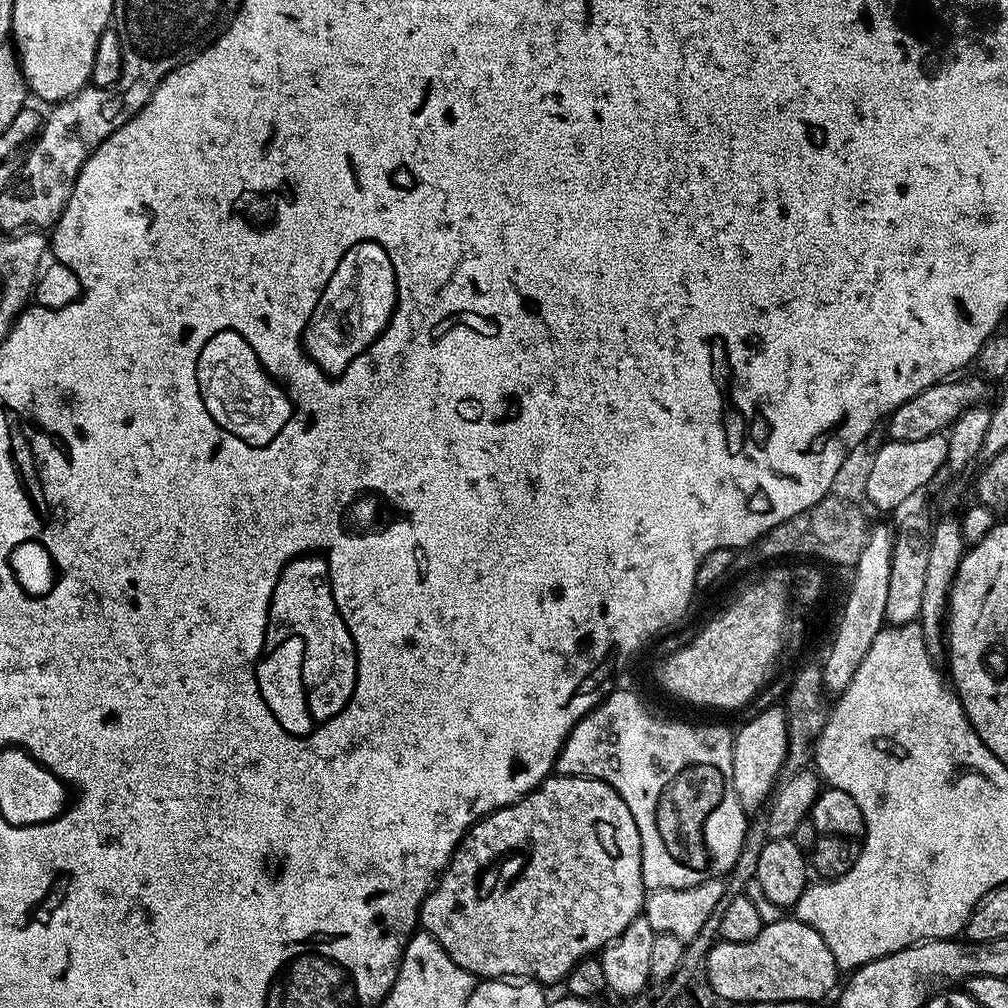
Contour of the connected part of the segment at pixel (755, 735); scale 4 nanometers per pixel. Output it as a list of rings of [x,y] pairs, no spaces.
[[[768,708],[765,712],[758,713],[753,720],[746,721],[741,726],[740,732],[738,728],[735,733],[732,745],[734,746],[734,790],[745,813],[752,814],[755,808],[763,809],[769,803],[784,772],[784,760],[788,757],[788,717],[785,709]]]

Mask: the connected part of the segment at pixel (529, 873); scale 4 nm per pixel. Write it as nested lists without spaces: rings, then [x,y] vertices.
[[[553,774],[548,779],[541,782],[530,795],[522,797],[518,802],[507,804],[504,808],[499,808],[496,812],[492,812],[489,816],[483,816],[481,820],[477,820],[467,834],[460,840],[460,845],[454,850],[454,854],[450,858],[450,862],[444,867],[440,873],[433,889],[429,892],[428,897],[422,902],[420,907],[419,927],[425,932],[429,932],[436,941],[442,946],[442,950],[446,950],[446,954],[450,954],[450,958],[454,958],[454,962],[458,962],[458,966],[462,966],[468,972],[477,978],[523,978],[528,982],[535,982],[541,986],[549,986],[548,984],[556,984],[567,981],[570,970],[579,960],[589,959],[593,954],[599,953],[604,949],[611,940],[616,940],[622,934],[622,930],[626,930],[626,926],[630,926],[630,922],[634,922],[636,917],[644,911],[644,897],[646,889],[644,879],[642,878],[642,842],[638,834],[638,826],[634,826],[634,814],[630,814],[630,806],[626,806],[626,802],[622,802],[622,798],[612,787],[604,780],[594,780],[591,776],[561,776]]]

